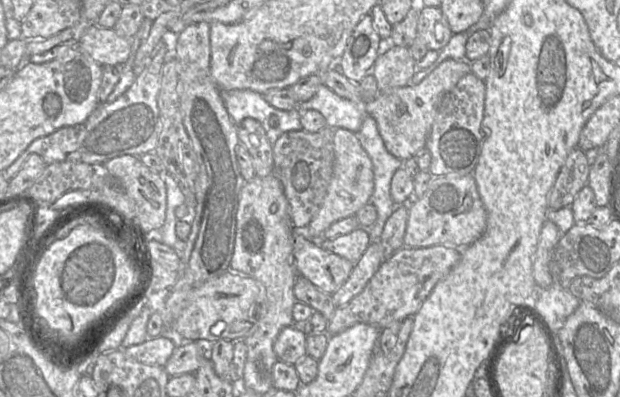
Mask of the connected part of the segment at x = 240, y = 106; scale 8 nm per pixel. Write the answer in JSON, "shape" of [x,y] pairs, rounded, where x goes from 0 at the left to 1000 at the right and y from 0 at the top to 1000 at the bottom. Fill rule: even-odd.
{"shape":[[[371,227],[356,232],[363,272],[379,315],[395,297],[415,302],[424,320],[437,365],[466,330],[484,330],[484,282],[450,277],[437,267],[421,237],[406,227]]]}

